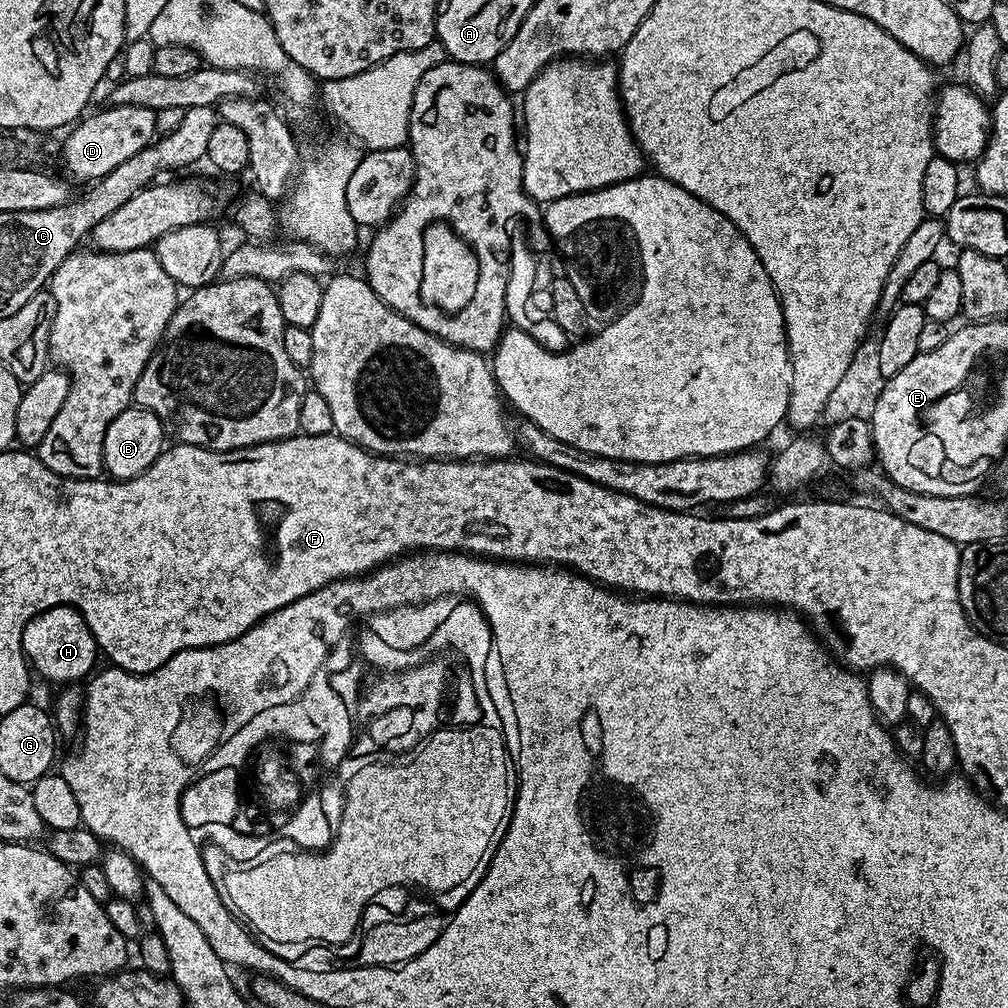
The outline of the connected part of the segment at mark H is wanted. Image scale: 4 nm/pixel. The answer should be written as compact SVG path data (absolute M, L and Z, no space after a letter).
M66 604L40 612L30 622L26 622L22 646L30 668L33 668L42 679L49 680L52 684L60 684L59 686L67 685L69 682L80 682L76 681L80 679L83 681L97 667L95 664L98 649L94 634L90 626L86 626L80 611Z

